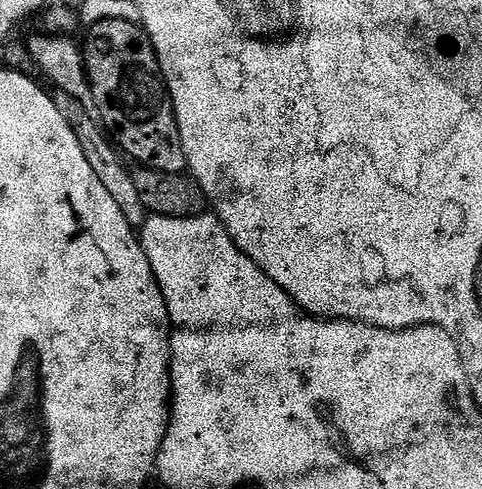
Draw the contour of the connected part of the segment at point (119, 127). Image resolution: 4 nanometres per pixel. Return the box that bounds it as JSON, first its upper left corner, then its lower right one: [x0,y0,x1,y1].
[83,19,186,174]

